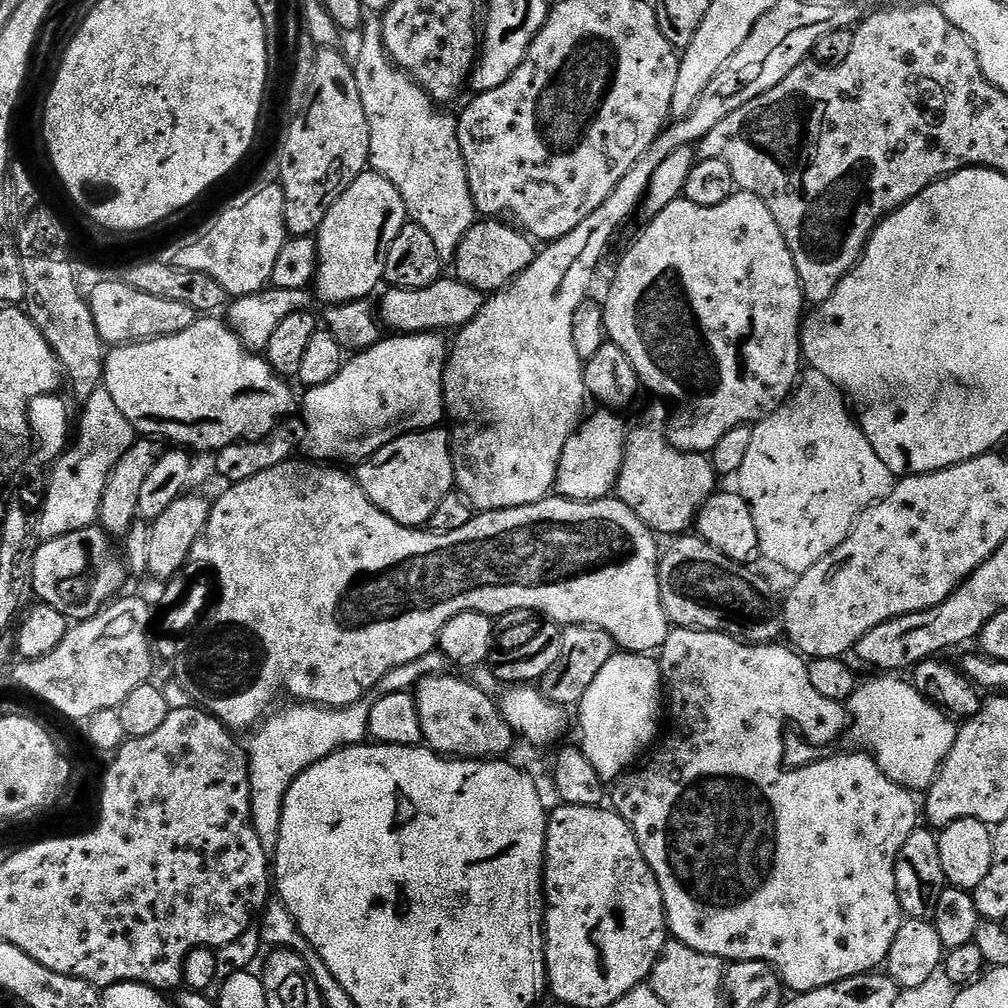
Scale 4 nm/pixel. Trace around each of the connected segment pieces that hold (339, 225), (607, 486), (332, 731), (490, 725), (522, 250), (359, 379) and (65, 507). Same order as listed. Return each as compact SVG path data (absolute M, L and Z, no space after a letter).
M371 170L361 174L330 206L330 214L322 218L320 231L314 237L320 262L314 281L315 299L324 306L368 300L371 292L385 283L386 254L390 254L394 238L409 220L402 194L393 184Z
M596 410L577 428L576 433L566 442L562 458L558 462L555 491L566 500L605 499L615 489L616 479L624 457L626 427L612 410Z
M359 700L349 708L325 708L303 702L292 702L289 705L281 712L273 711L249 735L253 736L249 738L248 744L246 740L252 821L258 842L262 842L269 854L275 853L278 846L282 805L290 786L310 766L322 762L327 756L333 756L335 752L357 747L358 742L368 736L372 700Z
M448 675L427 676L414 689L423 743L445 758L487 760L507 757L514 733L500 713L499 703L491 700L478 685Z
M496 218L477 219L460 243L460 251L454 261L455 279L479 292L495 294L524 273L526 266L534 262L537 245L519 227L510 228L506 224L509 223Z
M418 332L415 334L392 334L387 338L381 338L374 346L370 346L364 352L357 352L351 358L345 359L340 368L340 373L330 382L320 384L317 388L309 388L302 396L302 412L304 408L304 432L302 428L302 452L309 461L331 462L336 466L359 466L368 460L378 450L382 450L390 442L394 442L400 436L411 432L427 432L428 429L443 425L446 420L446 405L444 403L444 370L448 366L448 354L450 344L443 335L434 332Z
M102 386L83 401L82 408L84 417L80 420L80 441L77 444L75 441L57 460L46 484L46 495L38 512L41 541L57 540L74 530L93 527L99 521L100 503L114 466L122 454L133 451L135 444L132 443L138 440L136 429Z

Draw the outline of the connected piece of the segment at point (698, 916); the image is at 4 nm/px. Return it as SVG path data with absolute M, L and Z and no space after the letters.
M673 627L663 648L659 649L658 663L662 688L666 693L666 708L667 711L668 708L672 711L672 729L669 730L668 737L667 732L663 737L664 745L662 740L659 747L651 753L652 761L645 768L637 767L631 775L615 785L616 793L613 796L611 793L610 800L616 803L613 804L615 811L632 827L634 838L662 890L669 933L688 948L716 956L725 962L753 960L770 964L793 993L818 990L822 986L841 984L855 976L875 973L879 969L876 967L879 964L881 967L887 961L890 946L902 923L896 893L896 859L902 846L906 846L906 838L910 838L910 834L918 827L917 797L900 784L895 784L876 765L871 755L860 750L856 750L853 756L840 756L837 760L817 759L806 768L786 770L784 727L787 724L793 724L796 727L793 729L813 746L834 743L843 732L845 735L850 724L847 707L830 698L822 698L822 694L814 690L805 657L791 647L780 642L743 644L721 632L698 632L694 628Z

